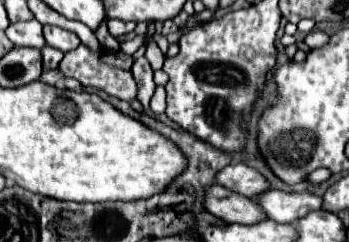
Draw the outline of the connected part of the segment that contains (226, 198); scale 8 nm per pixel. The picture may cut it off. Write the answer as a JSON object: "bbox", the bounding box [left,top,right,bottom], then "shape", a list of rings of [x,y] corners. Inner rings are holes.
{"bbox":[206,185,266,225],"shape":[[[212,185],[206,191],[206,211],[216,215],[218,219],[226,223],[246,223],[254,225],[258,221],[266,219],[266,213],[254,205],[252,199],[242,197],[240,193],[234,193],[222,185]]]}

